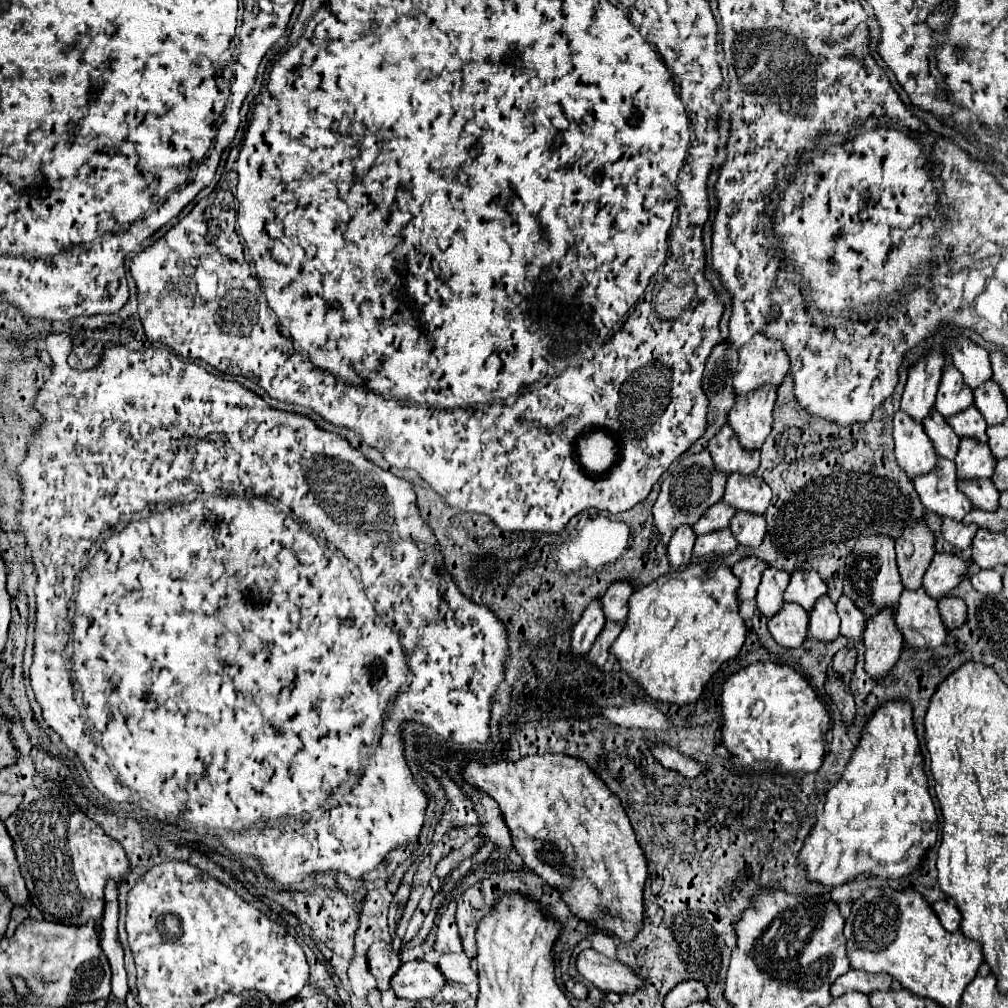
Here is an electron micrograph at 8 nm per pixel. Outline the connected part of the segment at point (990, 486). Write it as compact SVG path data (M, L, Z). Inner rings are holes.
M971 478L971 480L959 480L959 490L973 502L975 508L981 510L997 510L999 506L999 490L989 478Z

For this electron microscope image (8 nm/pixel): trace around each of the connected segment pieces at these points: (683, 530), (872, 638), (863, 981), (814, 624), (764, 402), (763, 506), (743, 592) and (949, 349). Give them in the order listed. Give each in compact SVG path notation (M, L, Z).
M683 524L683 526L679 526L673 532L673 536L669 540L669 546L667 546L671 566L677 568L677 566L683 566L683 564L689 562L691 550L693 550L693 542L695 542L695 532L693 532L691 526Z
M889 608L879 610L865 622L865 670L871 676L883 676L899 660L903 648L903 634L899 632L893 612Z
M849 970L847 974L839 976L835 980L835 984L831 986L831 996L837 998L845 992L857 990L863 994L871 994L873 990L889 990L891 986L891 976L889 974L867 974L863 970Z
M823 594L809 612L809 634L817 640L835 640L839 636L839 616L829 594Z
M759 386L751 394L737 396L729 412L729 426L735 430L741 446L747 450L761 448L771 432L771 412L775 406L773 386Z
M731 474L725 484L723 502L731 504L735 510L745 510L753 514L765 514L771 502L771 488L765 480L757 478L755 474Z
M755 556L743 558L743 560L739 560L739 562L731 568L733 574L741 580L739 600L751 600L751 598L755 598L757 586L759 586L759 578L761 578L761 574L763 574L765 568L767 568L767 564L761 562L759 558L755 558Z
M957 336L953 340L947 340L945 352L951 356L953 366L963 374L965 384L971 388L987 382L993 376L989 364L989 352L971 342L969 338Z

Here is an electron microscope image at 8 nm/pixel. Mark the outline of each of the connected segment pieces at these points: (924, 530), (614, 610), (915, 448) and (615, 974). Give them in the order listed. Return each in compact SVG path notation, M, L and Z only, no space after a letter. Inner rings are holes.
M923 518L903 530L903 534L895 540L895 550L903 586L909 590L921 588L923 574L927 572L935 554L935 534L929 530Z
M629 580L613 582L601 598L605 618L615 620L615 622L625 622L625 618L627 618L627 600L633 592L635 592L633 582L629 582Z
M899 410L893 418L893 440L897 462L909 478L915 478L935 468L937 454L931 446L929 436L923 430L923 424L913 420L903 410Z
M583 950L577 958L577 970L603 992L635 994L645 986L645 978L639 978L629 966L617 958L607 958L597 950Z

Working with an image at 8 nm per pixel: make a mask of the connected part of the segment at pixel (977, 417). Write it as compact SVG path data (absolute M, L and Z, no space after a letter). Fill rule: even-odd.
M969 406L967 410L963 410L955 416L949 416L947 422L953 426L957 436L971 436L979 442L987 442L987 434L985 434L987 424L975 406Z

